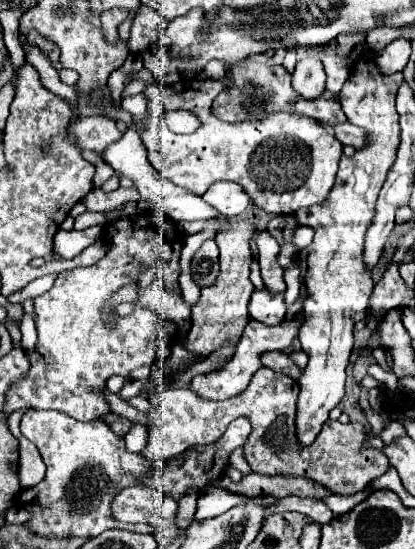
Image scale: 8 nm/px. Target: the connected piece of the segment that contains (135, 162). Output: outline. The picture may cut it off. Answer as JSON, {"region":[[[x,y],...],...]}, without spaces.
{"region":[[[128,128],[124,132],[124,136],[118,142],[110,144],[108,150],[102,156],[104,156],[106,164],[110,164],[116,172],[126,174],[126,176],[130,176],[136,182],[136,188],[138,188],[142,200],[150,202],[156,210],[162,210],[166,216],[170,216],[174,220],[206,220],[206,218],[218,216],[218,212],[210,204],[206,204],[200,196],[192,194],[186,188],[170,184],[170,180],[162,180],[162,176],[158,176],[158,172],[154,172],[154,168],[150,168],[146,154],[148,152],[146,152],[146,148],[144,148],[138,132],[132,130],[132,128]]]}

